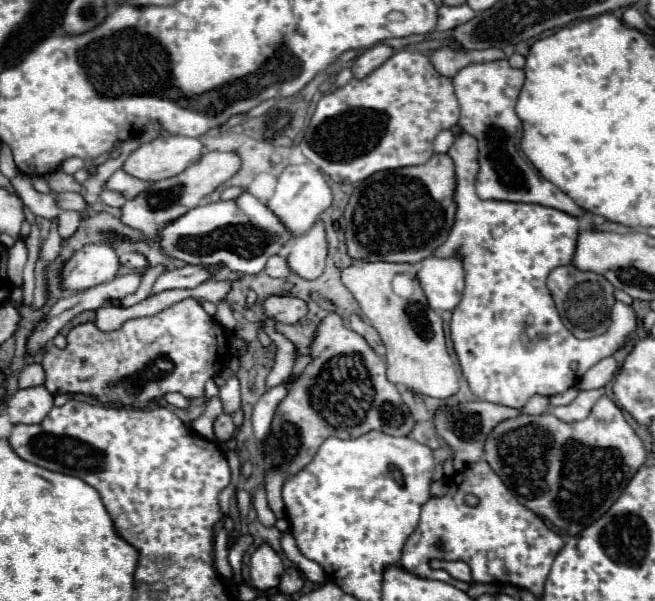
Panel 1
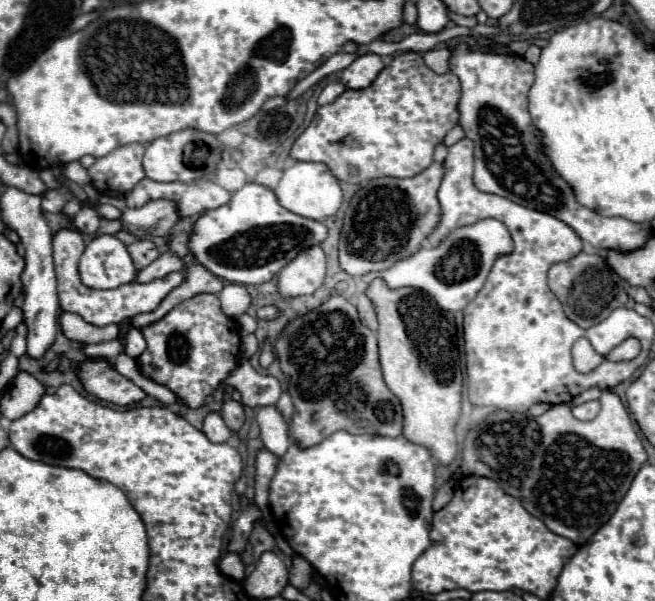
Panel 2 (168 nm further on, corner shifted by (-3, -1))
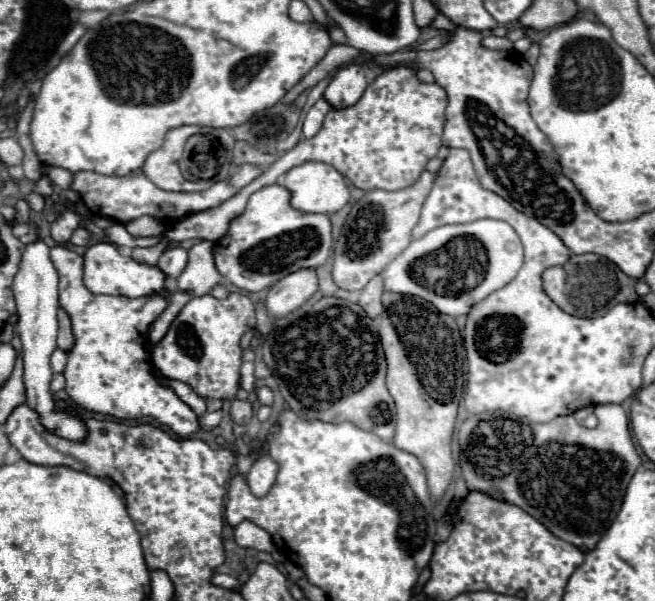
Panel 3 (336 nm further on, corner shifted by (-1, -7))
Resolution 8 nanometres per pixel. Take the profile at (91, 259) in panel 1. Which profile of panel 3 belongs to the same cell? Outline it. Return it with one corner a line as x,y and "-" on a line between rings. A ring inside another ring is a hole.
97,243
87,249
85,253
85,285
93,293
103,293
103,295
121,295
121,297
147,297
147,295
163,295
169,297
167,291
167,275
157,267
157,265
147,265
139,263
133,257
125,257
117,251
115,245
111,243

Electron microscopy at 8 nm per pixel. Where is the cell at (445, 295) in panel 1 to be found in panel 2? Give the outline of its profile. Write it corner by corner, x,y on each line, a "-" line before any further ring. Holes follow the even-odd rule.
483,219
475,225
459,227
455,229
439,247
421,247
415,255
397,261
393,267
389,267
383,273
371,273
365,275
365,283
373,277
383,277
389,287
417,287
425,293
429,293
443,311
463,311
467,303
479,293
483,287
487,273
491,271
491,265
497,255
511,253
513,241
509,237
507,227
501,221
495,219

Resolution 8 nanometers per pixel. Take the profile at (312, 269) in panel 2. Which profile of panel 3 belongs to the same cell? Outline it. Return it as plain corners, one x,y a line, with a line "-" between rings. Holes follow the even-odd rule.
301,269
297,273
287,275
285,279
277,281
267,295
265,307
269,317
281,319
291,311
299,309
307,303
317,291
317,273
315,269

